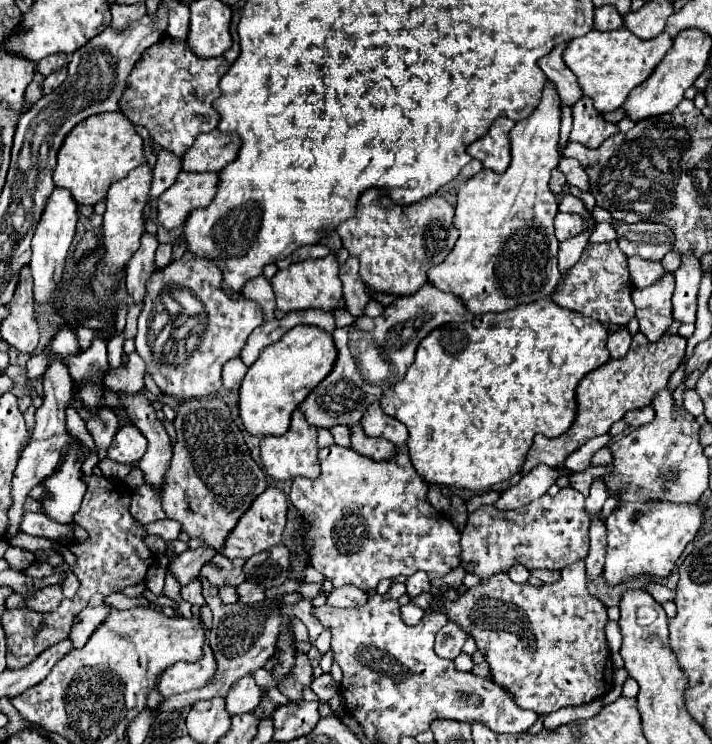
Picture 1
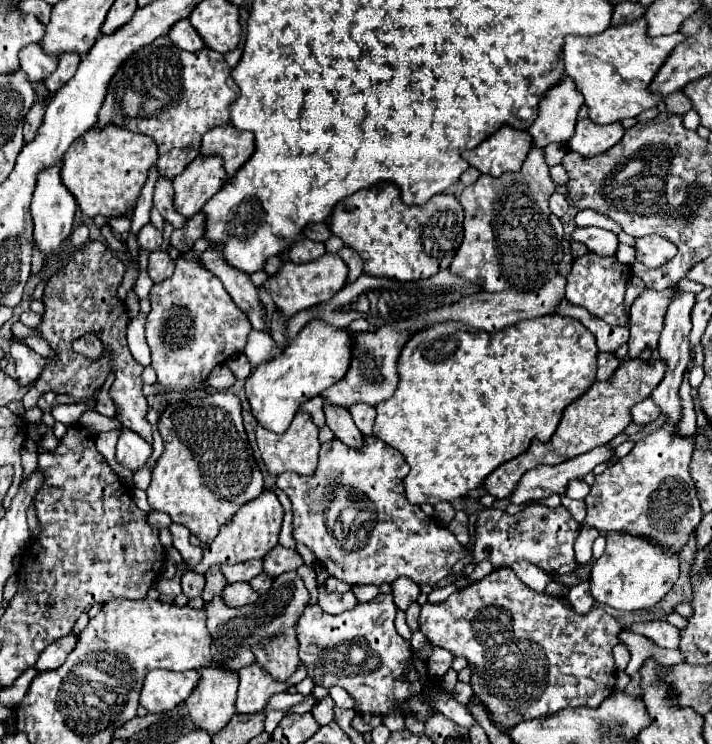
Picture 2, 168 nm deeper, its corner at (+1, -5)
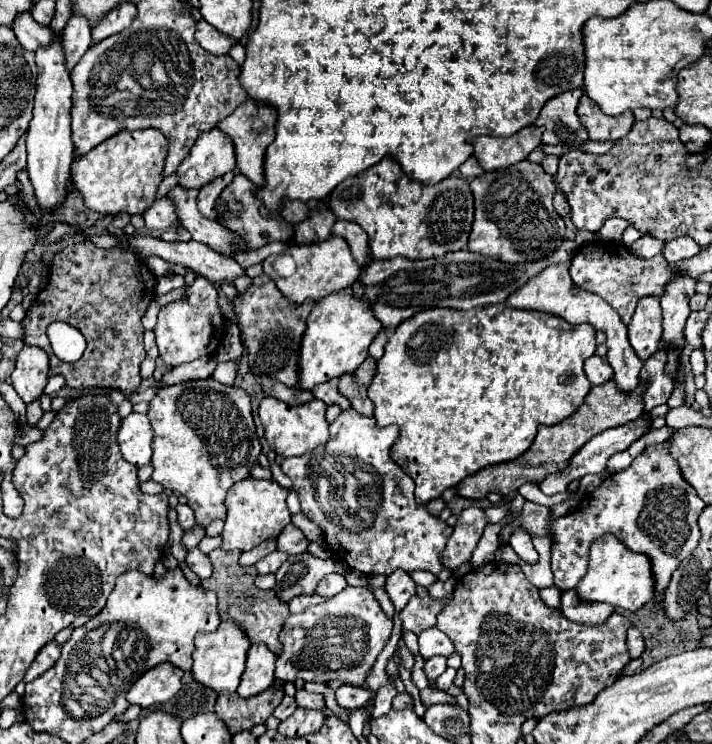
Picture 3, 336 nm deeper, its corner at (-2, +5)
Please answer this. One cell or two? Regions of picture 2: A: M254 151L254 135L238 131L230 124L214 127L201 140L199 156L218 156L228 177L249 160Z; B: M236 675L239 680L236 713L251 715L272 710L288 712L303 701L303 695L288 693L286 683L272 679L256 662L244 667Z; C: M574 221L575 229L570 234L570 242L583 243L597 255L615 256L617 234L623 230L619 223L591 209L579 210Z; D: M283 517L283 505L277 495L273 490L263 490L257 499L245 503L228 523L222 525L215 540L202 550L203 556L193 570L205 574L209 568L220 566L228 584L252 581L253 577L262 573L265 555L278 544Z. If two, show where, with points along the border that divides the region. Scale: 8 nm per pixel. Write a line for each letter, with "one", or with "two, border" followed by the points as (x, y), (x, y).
A: one
B: two, border (286, 691), (274, 693), (266, 702), (265, 710)
C: two, border (575, 226), (600, 226), (616, 234)
D: two, border (262, 560), (259, 558), (234, 564), (219, 565)

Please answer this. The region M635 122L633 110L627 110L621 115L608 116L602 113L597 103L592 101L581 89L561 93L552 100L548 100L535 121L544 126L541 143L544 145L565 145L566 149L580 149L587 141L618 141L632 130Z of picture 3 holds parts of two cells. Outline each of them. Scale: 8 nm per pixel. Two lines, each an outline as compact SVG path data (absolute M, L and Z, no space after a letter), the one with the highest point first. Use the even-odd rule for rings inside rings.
M581 89L567 91L544 104L535 121L545 128L542 144L565 145L568 150L580 149L583 142L591 141L577 114L583 93Z
M582 95L577 107L578 118L588 130L591 141L618 141L632 130L635 122L633 110L627 110L621 115L608 116L602 113L597 103L588 95Z

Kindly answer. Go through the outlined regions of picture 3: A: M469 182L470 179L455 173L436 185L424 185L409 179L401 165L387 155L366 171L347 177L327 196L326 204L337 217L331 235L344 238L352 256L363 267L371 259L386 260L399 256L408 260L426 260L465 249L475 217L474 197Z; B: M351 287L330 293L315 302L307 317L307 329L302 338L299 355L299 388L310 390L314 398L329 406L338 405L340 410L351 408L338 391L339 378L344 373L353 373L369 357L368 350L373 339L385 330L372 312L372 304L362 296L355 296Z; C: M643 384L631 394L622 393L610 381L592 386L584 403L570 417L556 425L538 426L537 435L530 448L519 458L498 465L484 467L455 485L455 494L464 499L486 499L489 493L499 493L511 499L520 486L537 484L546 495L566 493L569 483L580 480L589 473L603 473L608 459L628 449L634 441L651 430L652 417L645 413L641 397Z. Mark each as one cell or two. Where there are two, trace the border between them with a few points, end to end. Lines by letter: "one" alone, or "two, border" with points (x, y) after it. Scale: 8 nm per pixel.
A: two, border (337, 219), (342, 218), (356, 222), (365, 231), (368, 237), (368, 250), (372, 258)
B: two, border (338, 378), (325, 380), (309, 389)
C: two, border (645, 413), (602, 430), (571, 457), (565, 468), (538, 484)

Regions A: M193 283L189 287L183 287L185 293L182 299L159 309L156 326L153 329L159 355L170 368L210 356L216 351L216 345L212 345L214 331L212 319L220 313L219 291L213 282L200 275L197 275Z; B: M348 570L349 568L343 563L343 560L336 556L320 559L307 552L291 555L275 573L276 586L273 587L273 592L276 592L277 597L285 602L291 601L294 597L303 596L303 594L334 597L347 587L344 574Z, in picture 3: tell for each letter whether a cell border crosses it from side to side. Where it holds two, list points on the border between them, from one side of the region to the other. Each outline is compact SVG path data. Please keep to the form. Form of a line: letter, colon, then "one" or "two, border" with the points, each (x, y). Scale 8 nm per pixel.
A: one
B: two, border (343, 574), (337, 572), (328, 574), (315, 587), (315, 593)

